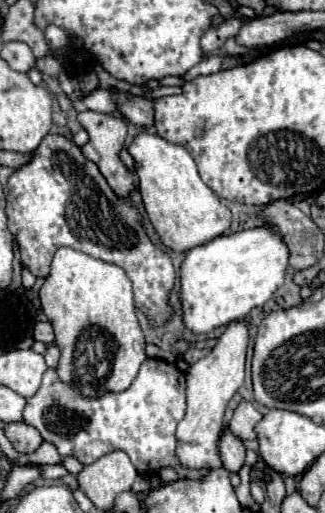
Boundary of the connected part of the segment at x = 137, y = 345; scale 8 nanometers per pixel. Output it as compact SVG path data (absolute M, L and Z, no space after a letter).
M59 247L51 261L51 271L39 291L39 299L43 313L55 329L55 345L61 349L61 361L57 365L61 381L79 387L85 397L99 397L105 391L123 391L135 381L141 363L147 359L145 339L135 317L131 279L119 265L69 247Z

